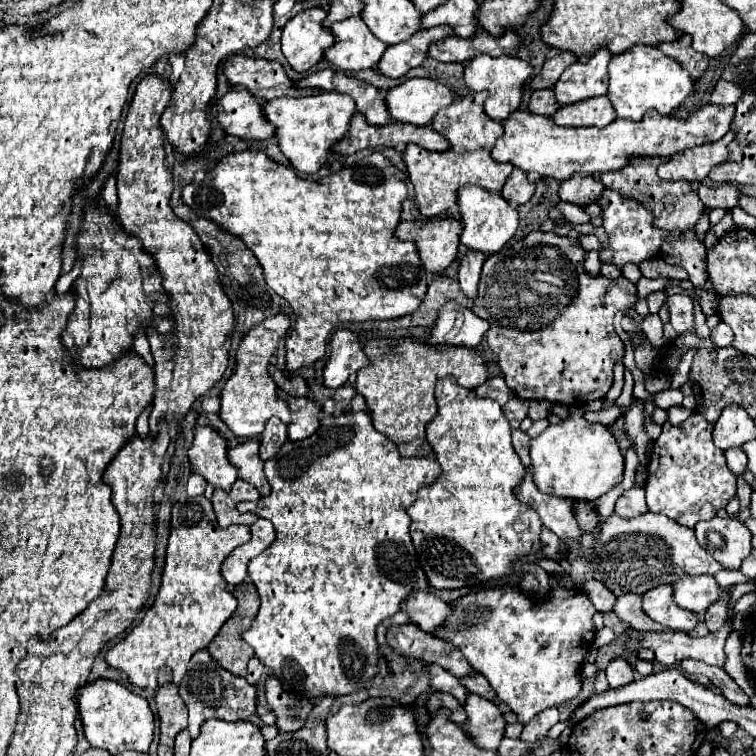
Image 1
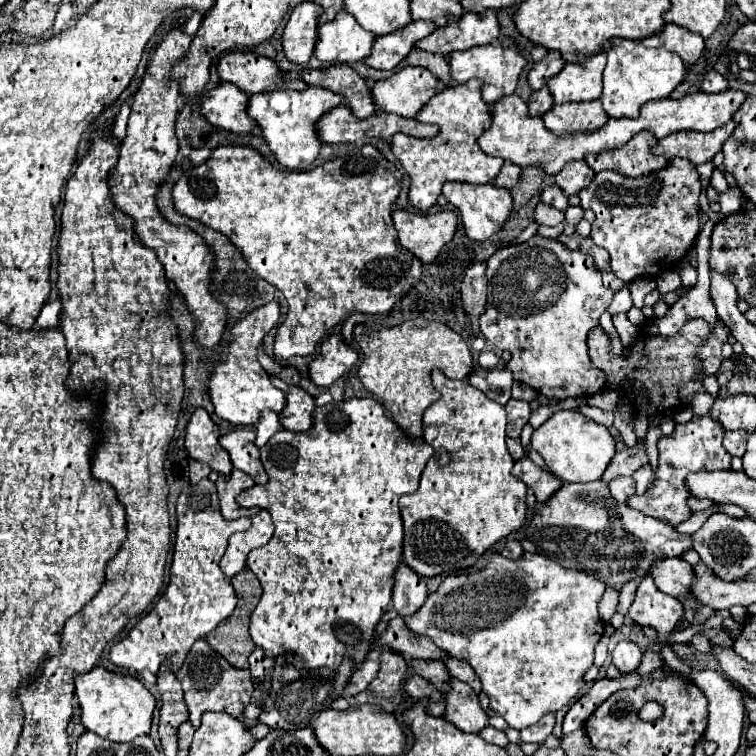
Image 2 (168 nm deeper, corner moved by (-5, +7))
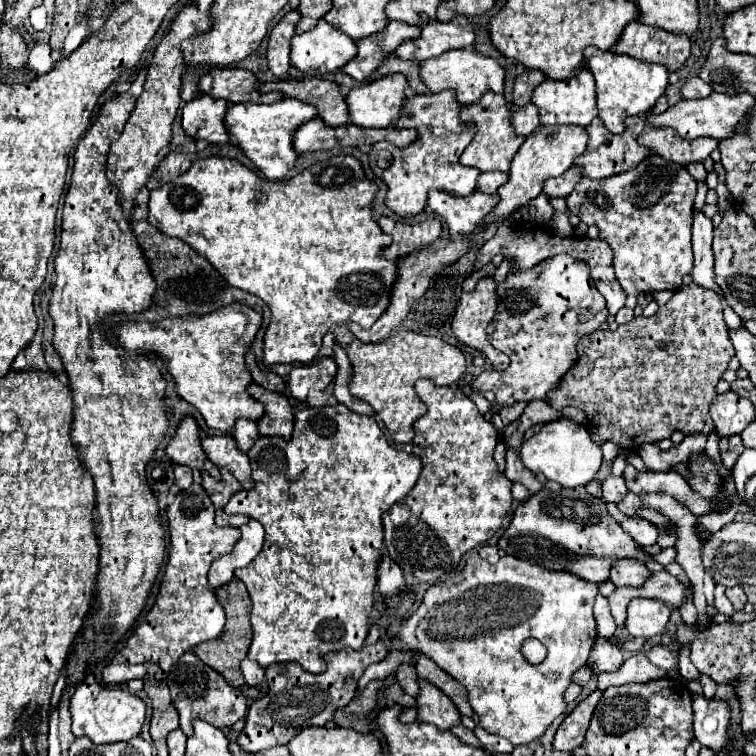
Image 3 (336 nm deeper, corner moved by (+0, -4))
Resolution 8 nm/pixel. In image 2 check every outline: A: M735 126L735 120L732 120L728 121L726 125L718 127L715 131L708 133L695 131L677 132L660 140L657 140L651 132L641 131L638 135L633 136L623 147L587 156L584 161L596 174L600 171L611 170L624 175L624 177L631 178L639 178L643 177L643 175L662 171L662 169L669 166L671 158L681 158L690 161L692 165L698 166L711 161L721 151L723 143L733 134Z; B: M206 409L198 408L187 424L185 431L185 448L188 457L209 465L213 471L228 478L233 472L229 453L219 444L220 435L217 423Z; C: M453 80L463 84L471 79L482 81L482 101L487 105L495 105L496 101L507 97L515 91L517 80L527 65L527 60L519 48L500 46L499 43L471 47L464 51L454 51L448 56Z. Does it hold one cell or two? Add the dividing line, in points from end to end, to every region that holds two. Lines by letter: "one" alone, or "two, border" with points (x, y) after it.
A: two, border (658, 140), (651, 151), (666, 156), (669, 160)
B: one
C: one

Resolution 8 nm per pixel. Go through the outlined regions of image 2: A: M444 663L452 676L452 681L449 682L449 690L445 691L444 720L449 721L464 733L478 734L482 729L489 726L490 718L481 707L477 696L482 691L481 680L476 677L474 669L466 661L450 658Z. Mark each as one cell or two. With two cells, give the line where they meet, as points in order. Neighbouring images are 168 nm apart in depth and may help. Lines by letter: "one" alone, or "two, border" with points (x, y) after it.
A: two, border (452, 678), (466, 682), (477, 694)

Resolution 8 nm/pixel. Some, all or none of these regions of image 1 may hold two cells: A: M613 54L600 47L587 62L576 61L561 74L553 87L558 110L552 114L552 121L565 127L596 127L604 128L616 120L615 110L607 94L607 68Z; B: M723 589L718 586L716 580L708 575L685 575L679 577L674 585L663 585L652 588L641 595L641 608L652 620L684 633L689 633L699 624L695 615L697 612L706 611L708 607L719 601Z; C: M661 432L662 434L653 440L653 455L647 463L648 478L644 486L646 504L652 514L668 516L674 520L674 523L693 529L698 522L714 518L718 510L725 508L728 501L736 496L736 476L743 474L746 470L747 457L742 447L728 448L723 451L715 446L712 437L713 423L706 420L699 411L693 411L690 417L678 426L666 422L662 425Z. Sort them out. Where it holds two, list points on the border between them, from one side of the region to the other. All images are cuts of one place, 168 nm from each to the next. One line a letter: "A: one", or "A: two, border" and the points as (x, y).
A: two, border (604, 95), (597, 95), (566, 105), (559, 105)
B: two, border (671, 585), (670, 593), (673, 601), (680, 607), (689, 609), (694, 613)
C: two, border (723, 451), (726, 466), (736, 475)

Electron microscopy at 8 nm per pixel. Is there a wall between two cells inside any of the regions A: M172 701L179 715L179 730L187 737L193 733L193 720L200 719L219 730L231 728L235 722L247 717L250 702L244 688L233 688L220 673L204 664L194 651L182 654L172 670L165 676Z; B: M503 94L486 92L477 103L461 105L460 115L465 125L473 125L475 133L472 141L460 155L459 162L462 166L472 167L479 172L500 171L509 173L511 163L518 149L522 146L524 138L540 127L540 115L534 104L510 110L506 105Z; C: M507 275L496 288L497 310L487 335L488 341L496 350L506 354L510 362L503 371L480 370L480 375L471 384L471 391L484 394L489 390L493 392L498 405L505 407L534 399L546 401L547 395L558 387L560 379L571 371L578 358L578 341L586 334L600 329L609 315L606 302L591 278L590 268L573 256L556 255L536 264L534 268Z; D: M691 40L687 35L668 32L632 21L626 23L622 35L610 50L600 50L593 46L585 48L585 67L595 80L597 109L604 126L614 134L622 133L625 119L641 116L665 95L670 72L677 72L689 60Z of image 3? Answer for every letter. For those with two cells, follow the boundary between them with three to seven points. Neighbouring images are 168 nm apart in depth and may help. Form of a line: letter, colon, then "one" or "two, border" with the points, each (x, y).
A: one
B: two, border (512, 110), (510, 113), (511, 126), (523, 138)
C: one
D: two, border (611, 49), (643, 61), (659, 63), (668, 73)

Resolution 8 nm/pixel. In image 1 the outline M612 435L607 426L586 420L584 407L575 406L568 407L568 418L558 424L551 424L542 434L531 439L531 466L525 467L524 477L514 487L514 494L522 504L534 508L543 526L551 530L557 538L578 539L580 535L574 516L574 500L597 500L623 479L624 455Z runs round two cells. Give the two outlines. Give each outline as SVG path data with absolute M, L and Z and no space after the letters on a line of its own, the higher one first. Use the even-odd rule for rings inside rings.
M568 407L568 418L558 424L551 424L542 434L531 439L529 454L534 483L546 494L566 497L573 501L597 500L623 479L624 455L612 435L607 426L586 420L584 407Z
M531 466L525 467L524 477L514 487L516 498L534 508L543 526L559 539L578 539L580 531L574 516L574 502L566 497L546 494L533 480Z

